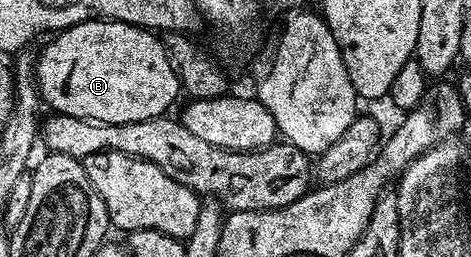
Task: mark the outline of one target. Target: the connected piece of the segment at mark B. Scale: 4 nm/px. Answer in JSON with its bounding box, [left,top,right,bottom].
[34,20,180,124]

